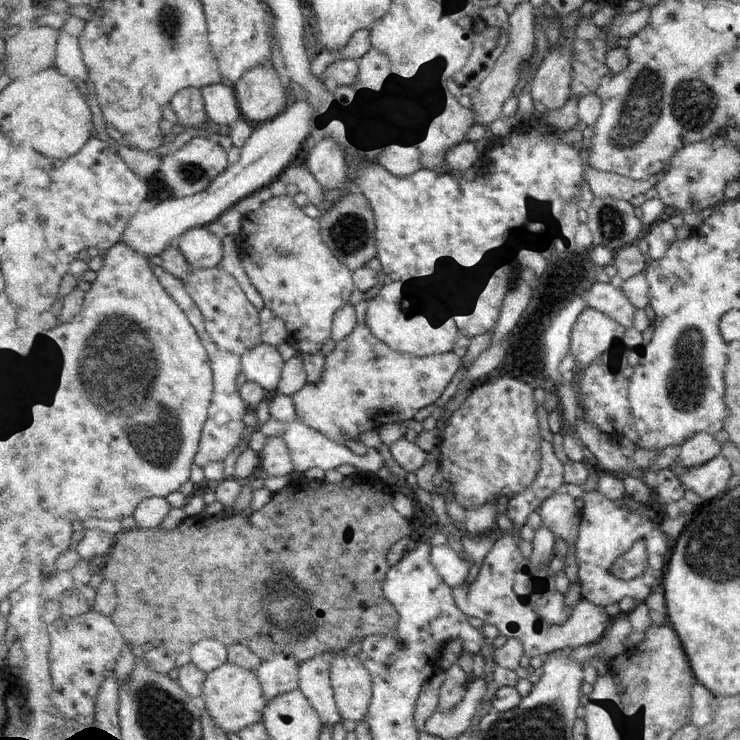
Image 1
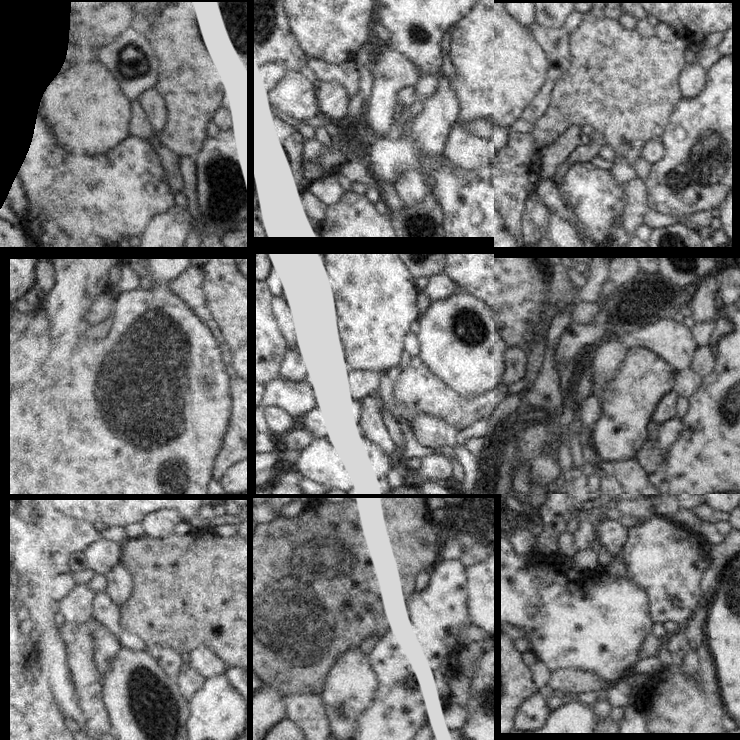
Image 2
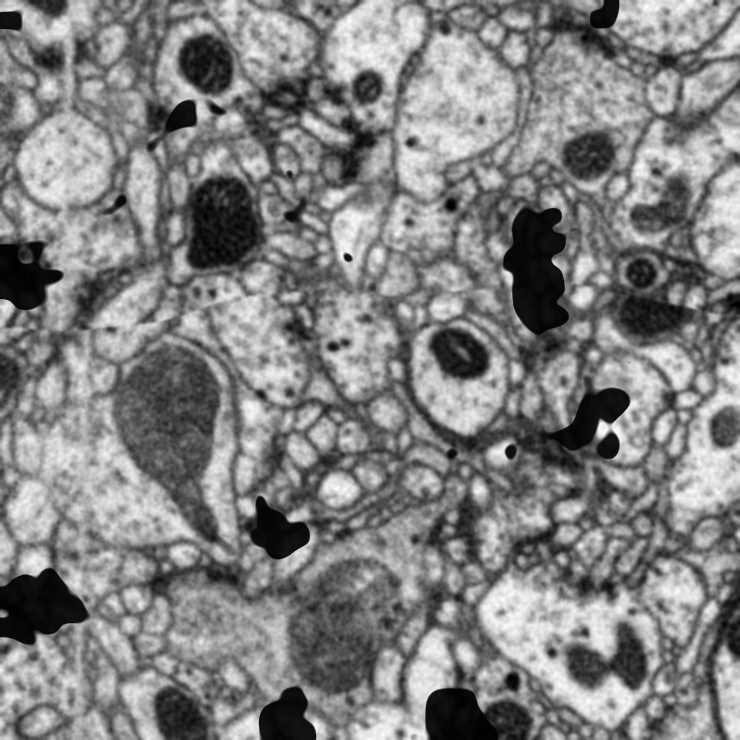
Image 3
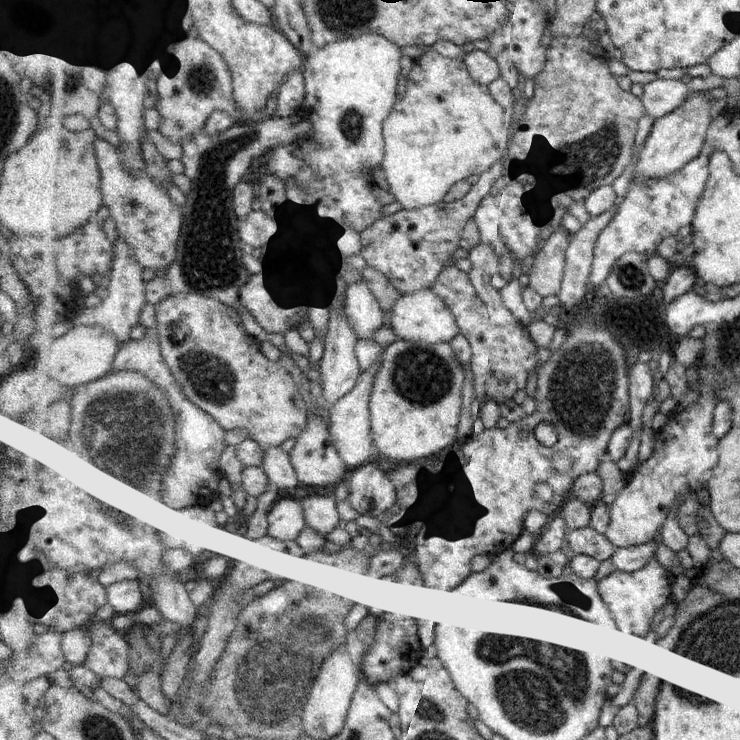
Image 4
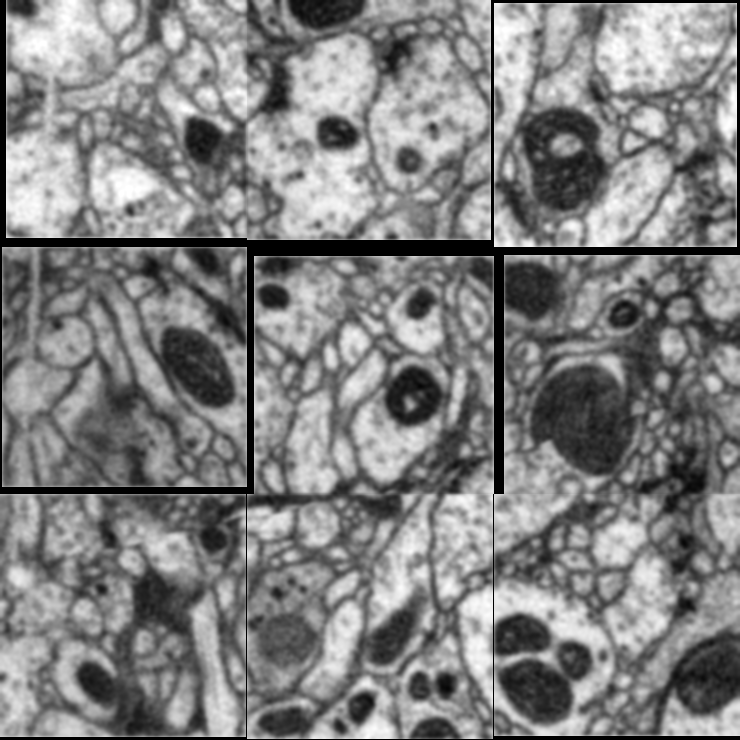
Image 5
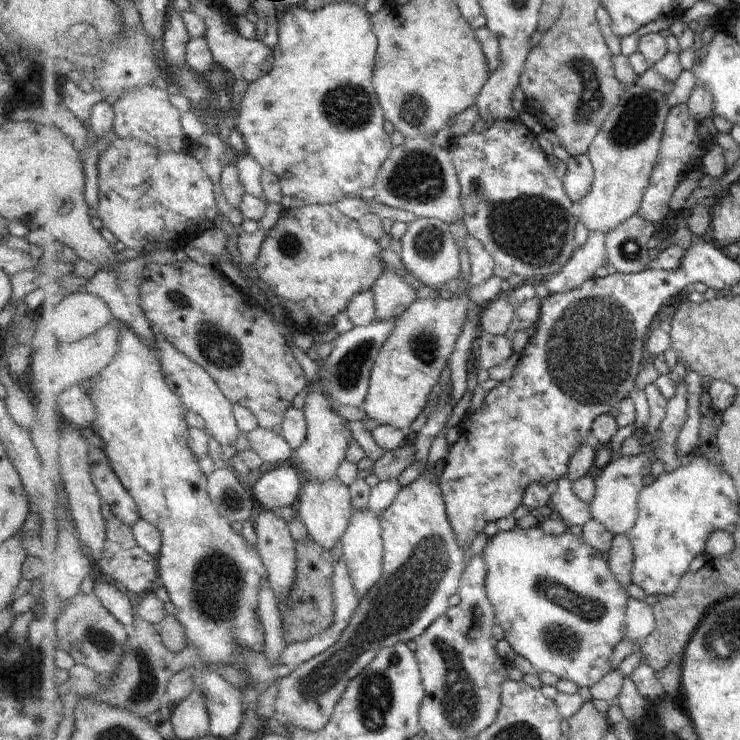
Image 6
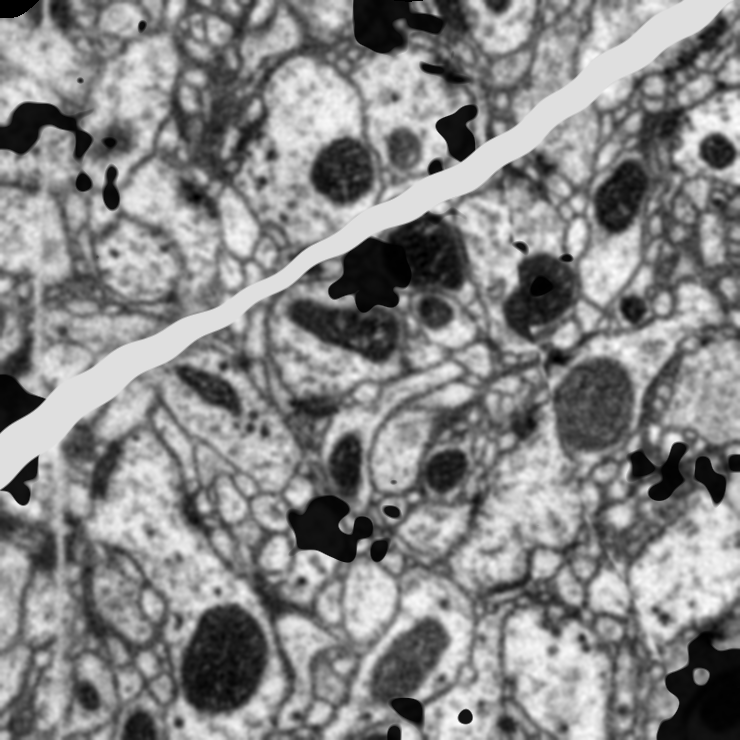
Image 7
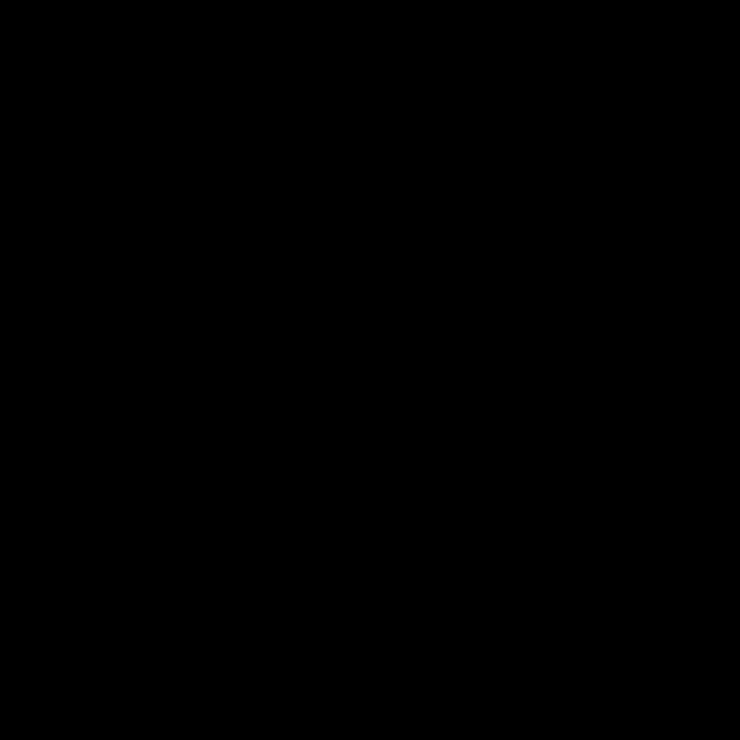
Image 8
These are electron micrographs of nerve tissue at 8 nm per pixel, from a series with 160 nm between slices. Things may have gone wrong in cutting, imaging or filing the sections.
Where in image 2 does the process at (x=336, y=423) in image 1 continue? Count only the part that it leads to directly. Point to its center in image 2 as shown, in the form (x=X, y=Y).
(x=417, y=390)

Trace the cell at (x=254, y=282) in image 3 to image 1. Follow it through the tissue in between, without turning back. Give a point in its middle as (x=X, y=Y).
(x=202, y=250)

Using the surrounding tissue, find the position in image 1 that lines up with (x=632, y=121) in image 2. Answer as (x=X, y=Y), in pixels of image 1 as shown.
(x=561, y=91)

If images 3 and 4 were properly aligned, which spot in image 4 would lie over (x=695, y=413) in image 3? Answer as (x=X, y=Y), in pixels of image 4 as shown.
(x=651, y=430)

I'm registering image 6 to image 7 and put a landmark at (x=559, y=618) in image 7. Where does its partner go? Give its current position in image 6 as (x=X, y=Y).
(x=550, y=543)

